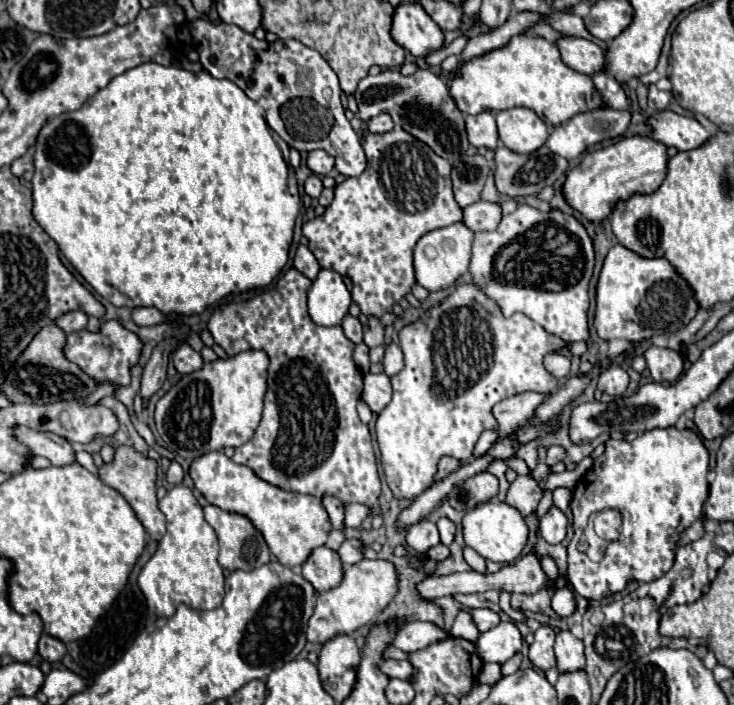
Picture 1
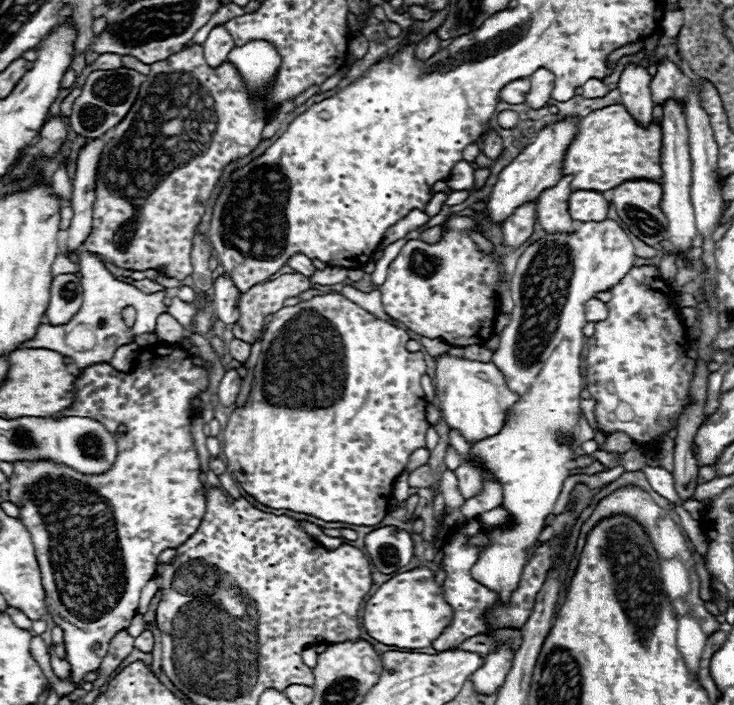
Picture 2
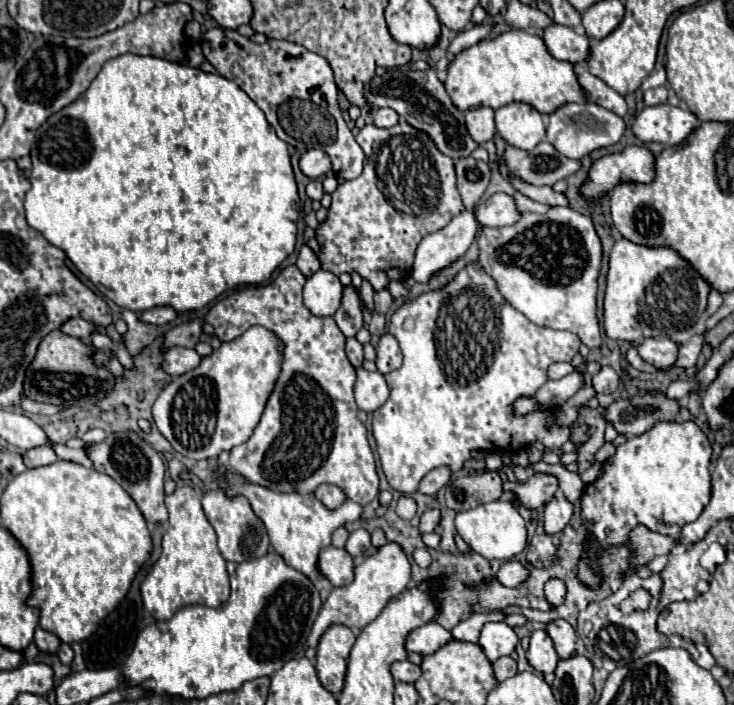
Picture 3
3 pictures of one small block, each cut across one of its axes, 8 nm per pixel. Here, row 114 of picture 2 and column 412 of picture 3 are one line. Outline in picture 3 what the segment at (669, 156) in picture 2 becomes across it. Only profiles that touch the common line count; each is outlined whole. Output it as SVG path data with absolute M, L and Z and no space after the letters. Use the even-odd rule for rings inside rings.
M408 660L392 664L392 676L394 676L394 680L398 680L398 682L414 684L414 682L420 678L420 674L422 674L420 666L416 666L416 664L408 662Z

